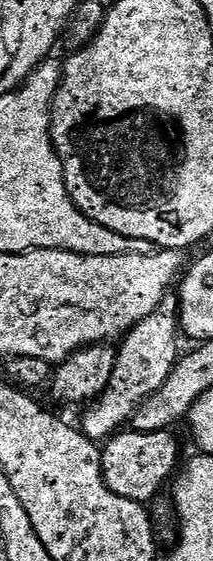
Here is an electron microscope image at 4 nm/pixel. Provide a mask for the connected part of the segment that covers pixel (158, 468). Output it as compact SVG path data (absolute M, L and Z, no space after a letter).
M118 430L104 440L99 451L99 470L105 484L119 497L145 501L156 483L173 467L177 447L165 431Z

